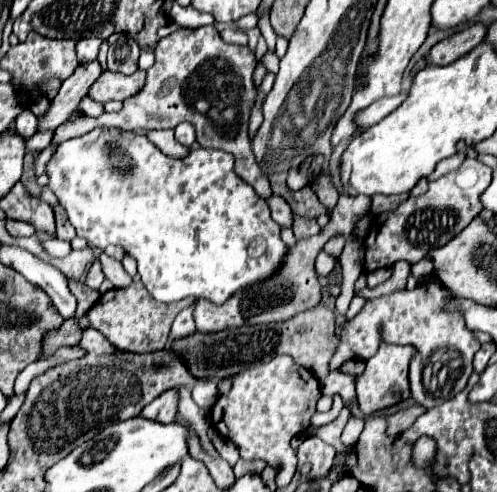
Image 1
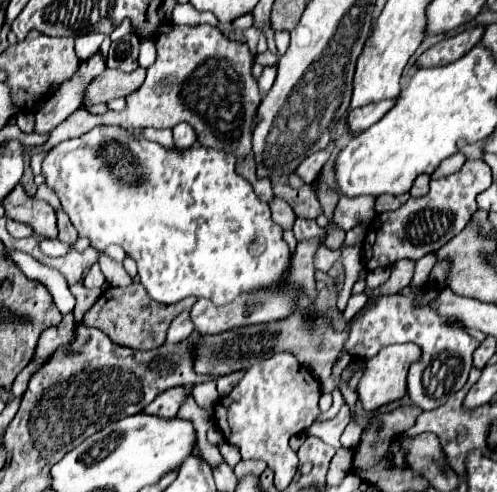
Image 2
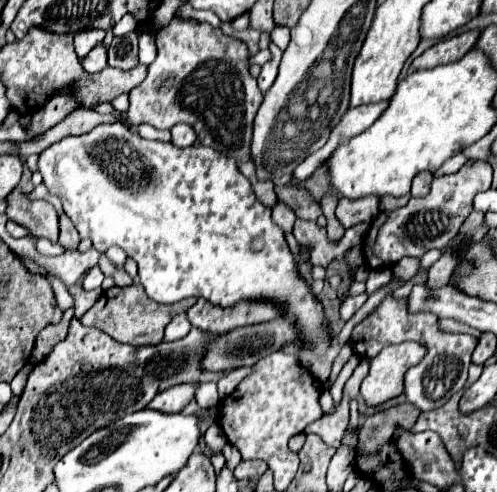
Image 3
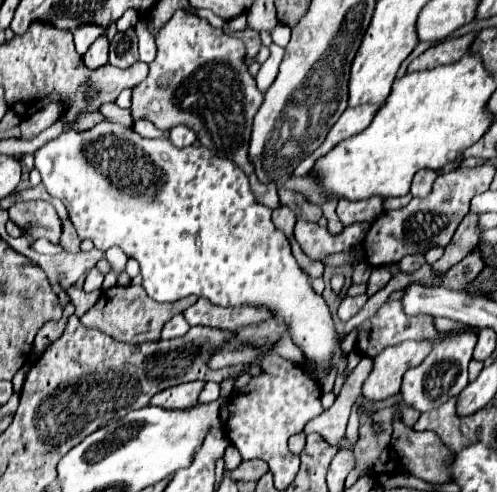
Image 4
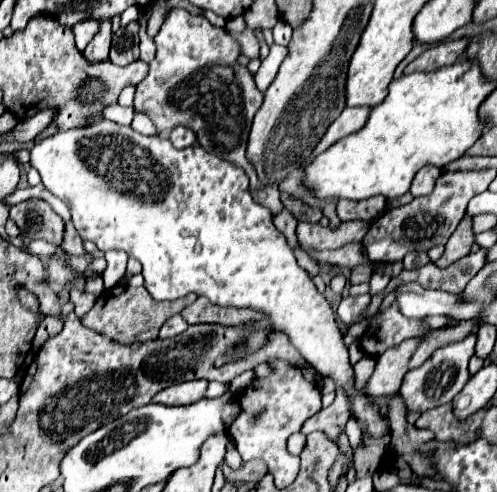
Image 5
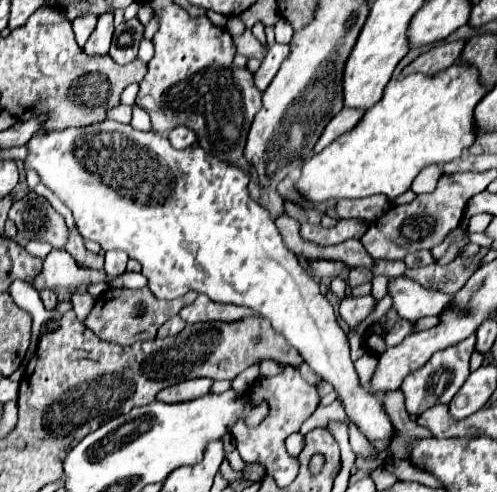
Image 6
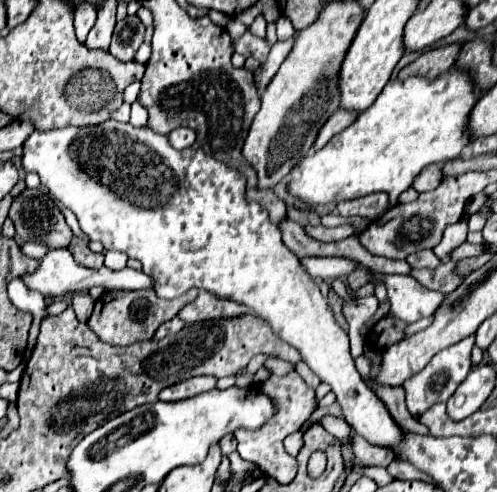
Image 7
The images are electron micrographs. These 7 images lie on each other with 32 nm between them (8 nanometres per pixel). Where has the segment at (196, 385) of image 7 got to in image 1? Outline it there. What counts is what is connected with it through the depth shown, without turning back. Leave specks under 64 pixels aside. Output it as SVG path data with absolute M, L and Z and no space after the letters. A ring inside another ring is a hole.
M168 390L168 392L160 394L156 400L150 402L142 410L142 416L146 420L170 424L174 420L174 416L176 416L176 408L178 408L178 394L176 394L176 390Z

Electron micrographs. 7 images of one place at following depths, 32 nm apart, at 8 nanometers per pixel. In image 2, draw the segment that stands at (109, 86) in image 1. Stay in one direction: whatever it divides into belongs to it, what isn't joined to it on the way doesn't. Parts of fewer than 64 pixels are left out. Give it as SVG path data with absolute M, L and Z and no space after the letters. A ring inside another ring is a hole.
M106 68L98 76L98 80L92 80L84 100L106 104L114 98L126 98L128 94L132 94L134 90L138 90L142 86L144 78L146 78L144 68L136 68L136 72L132 72L132 74L124 74L124 72L116 72L116 70Z

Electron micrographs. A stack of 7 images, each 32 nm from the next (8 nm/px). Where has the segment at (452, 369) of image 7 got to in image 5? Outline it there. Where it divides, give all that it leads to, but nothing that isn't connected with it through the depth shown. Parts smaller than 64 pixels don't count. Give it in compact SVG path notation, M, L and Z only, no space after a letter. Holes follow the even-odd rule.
M470 334L458 342L440 346L434 350L434 354L420 368L410 370L405 375L400 387L400 396L404 398L406 408L416 410L416 412L426 412L430 408L436 408L436 406L452 400L470 378L468 360L474 354L474 344L476 344L476 334ZM434 374L442 374L442 376L434 376Z

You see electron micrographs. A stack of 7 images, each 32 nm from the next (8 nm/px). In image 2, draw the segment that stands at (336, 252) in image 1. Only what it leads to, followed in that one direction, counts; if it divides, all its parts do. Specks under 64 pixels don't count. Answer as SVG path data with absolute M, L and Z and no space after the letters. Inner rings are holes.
M332 230L330 234L328 234L328 238L326 238L326 248L330 248L330 250L340 250L342 248L342 244L344 244L344 232L342 230Z

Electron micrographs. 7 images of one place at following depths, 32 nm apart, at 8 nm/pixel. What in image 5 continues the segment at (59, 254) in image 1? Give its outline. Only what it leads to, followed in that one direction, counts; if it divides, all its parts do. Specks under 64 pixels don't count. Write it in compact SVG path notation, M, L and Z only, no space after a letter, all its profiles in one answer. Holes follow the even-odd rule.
M34 240L34 242L30 242L28 250L30 250L32 254L36 254L36 256L52 256L52 252L54 252L54 254L60 252L60 246L54 246L54 244L46 242L46 240Z

